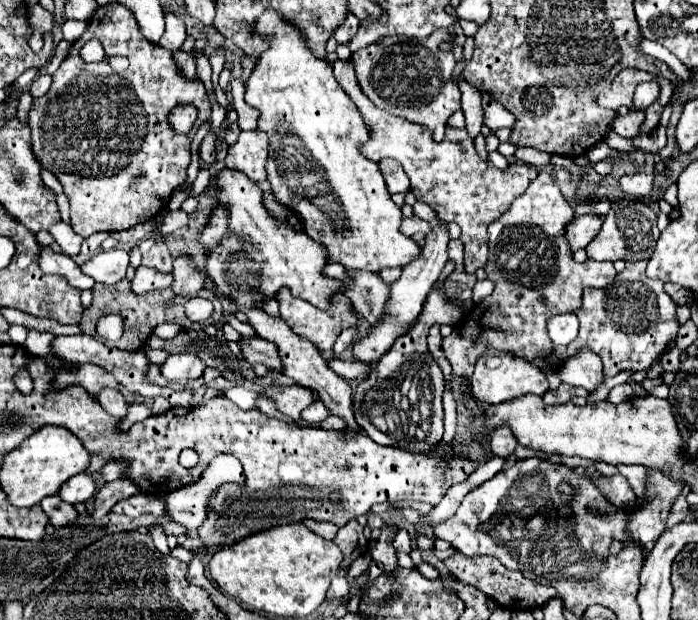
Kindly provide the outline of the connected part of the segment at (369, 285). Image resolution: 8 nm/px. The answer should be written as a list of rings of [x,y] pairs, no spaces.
[[[347,271],[349,285],[343,293],[355,305],[355,311],[369,321],[369,325],[381,317],[383,305],[389,297],[389,285],[381,281],[379,275],[369,271]]]

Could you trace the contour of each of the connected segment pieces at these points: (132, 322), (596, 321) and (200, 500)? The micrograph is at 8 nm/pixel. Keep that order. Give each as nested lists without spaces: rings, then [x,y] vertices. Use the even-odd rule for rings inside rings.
[[[119,281],[119,285],[113,285],[111,287],[105,287],[105,285],[95,285],[93,287],[93,303],[91,307],[87,307],[83,311],[83,317],[79,321],[79,327],[83,333],[87,335],[97,335],[97,321],[99,317],[103,315],[109,315],[109,313],[117,313],[123,317],[123,337],[117,341],[117,349],[127,349],[127,351],[135,351],[135,349],[141,349],[149,335],[153,333],[153,329],[165,321],[171,321],[171,323],[177,323],[181,325],[183,329],[199,329],[201,323],[193,323],[187,319],[185,315],[185,309],[183,309],[183,303],[185,299],[179,299],[175,297],[175,293],[171,289],[165,289],[165,291],[151,291],[151,293],[145,293],[145,295],[135,295],[131,293],[129,289],[129,283],[127,281]],[[169,301],[173,301],[171,307],[165,307]]]
[[[647,261],[627,263],[625,271],[621,271],[611,285],[607,285],[603,289],[585,289],[583,291],[583,305],[575,313],[579,317],[581,329],[579,329],[577,339],[571,341],[571,345],[567,347],[567,355],[575,353],[575,349],[587,345],[601,357],[603,375],[613,377],[619,371],[645,371],[669,349],[671,341],[675,341],[679,337],[679,327],[681,327],[677,321],[677,305],[663,291],[663,285],[665,285],[663,281],[645,277],[645,273],[643,273],[645,265],[647,265]]]
[[[221,453],[221,455],[217,455],[217,457],[207,465],[207,469],[203,471],[203,475],[201,475],[195,483],[185,485],[185,487],[181,487],[181,489],[175,489],[175,491],[167,493],[167,499],[165,499],[165,495],[163,495],[163,501],[167,503],[167,513],[169,513],[169,517],[171,517],[175,523],[187,527],[189,531],[191,531],[191,529],[199,529],[199,527],[203,525],[203,521],[207,519],[207,515],[209,515],[209,509],[211,509],[209,505],[211,505],[211,501],[213,501],[215,491],[217,491],[221,485],[225,485],[225,483],[245,485],[243,481],[245,481],[245,475],[243,475],[243,467],[241,467],[239,459],[237,459],[237,457],[231,457],[229,453]]]

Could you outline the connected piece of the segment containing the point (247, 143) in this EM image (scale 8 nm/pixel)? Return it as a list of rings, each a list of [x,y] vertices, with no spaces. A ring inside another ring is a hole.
[[[259,129],[241,131],[237,143],[229,147],[225,165],[233,171],[245,173],[251,181],[265,181],[265,161],[267,161],[267,135]]]

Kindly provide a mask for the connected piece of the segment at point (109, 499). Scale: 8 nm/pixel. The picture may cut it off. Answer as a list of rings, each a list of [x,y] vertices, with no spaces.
[[[121,479],[121,481],[105,483],[105,485],[97,491],[97,495],[95,495],[93,519],[101,519],[101,517],[105,517],[117,501],[121,501],[121,499],[125,499],[125,497],[131,497],[133,491],[137,493],[139,489],[137,489],[135,483],[129,481],[129,479]]]

